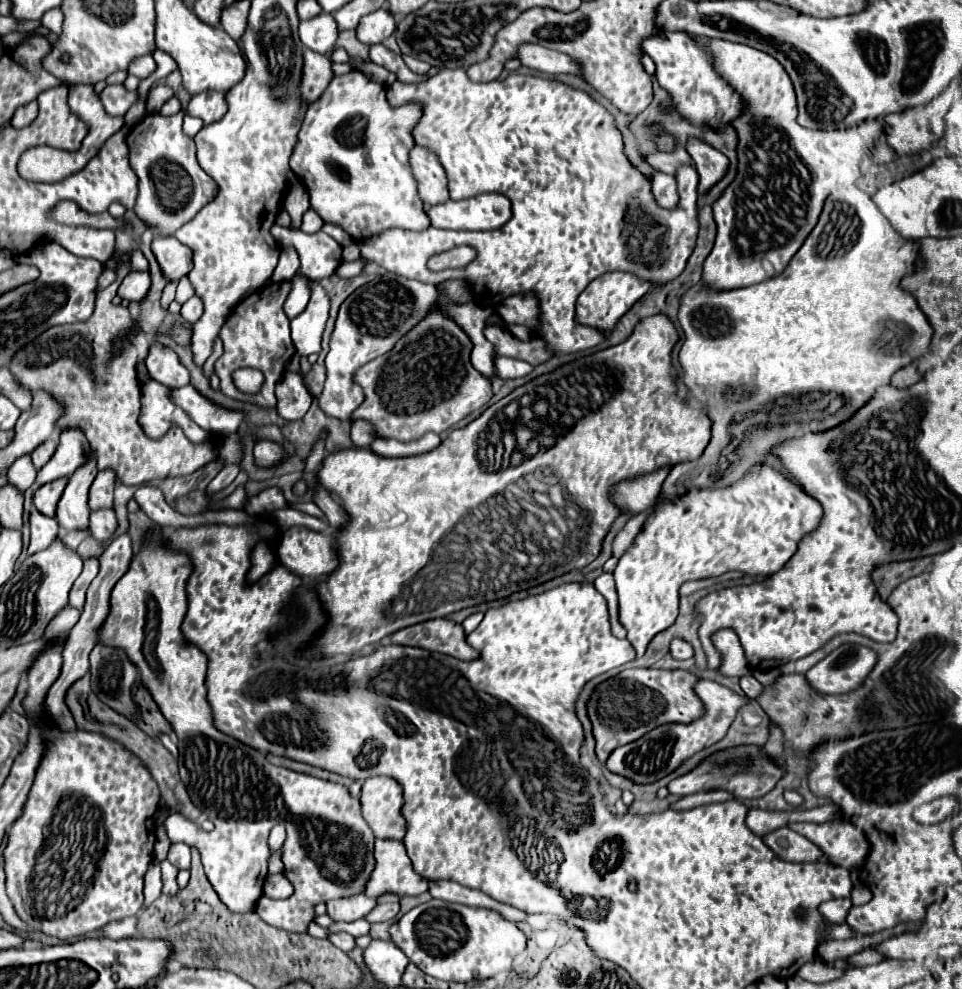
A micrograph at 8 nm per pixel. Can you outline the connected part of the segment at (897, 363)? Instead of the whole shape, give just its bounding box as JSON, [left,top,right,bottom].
[665,187,933,495]

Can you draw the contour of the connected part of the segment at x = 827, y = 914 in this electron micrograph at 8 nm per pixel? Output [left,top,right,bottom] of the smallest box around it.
[818,899,851,923]

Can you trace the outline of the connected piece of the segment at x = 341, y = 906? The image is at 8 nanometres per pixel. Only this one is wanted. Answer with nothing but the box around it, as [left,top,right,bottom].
[327,893,377,921]

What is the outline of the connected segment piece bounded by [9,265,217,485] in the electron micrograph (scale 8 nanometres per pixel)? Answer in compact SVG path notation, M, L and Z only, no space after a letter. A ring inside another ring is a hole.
M121 265L117 269L117 281L97 293L91 319L47 329L33 343L23 347L19 355L15 355L9 369L19 383L31 387L31 391L37 391L37 387L47 387L47 391L55 391L55 395L67 403L67 415L63 415L63 421L59 421L59 429L77 425L95 449L99 469L111 467L117 473L117 479L125 485L143 485L153 479L189 475L205 467L217 457L217 445L205 447L189 443L179 425L173 425L159 439L151 439L139 427L137 417L141 409L141 386L135 375L135 363L149 351L145 333L139 331L139 335L133 337L133 343L121 355L109 361L113 339L117 339L133 321L123 305L113 305L117 287L127 273L129 267Z

